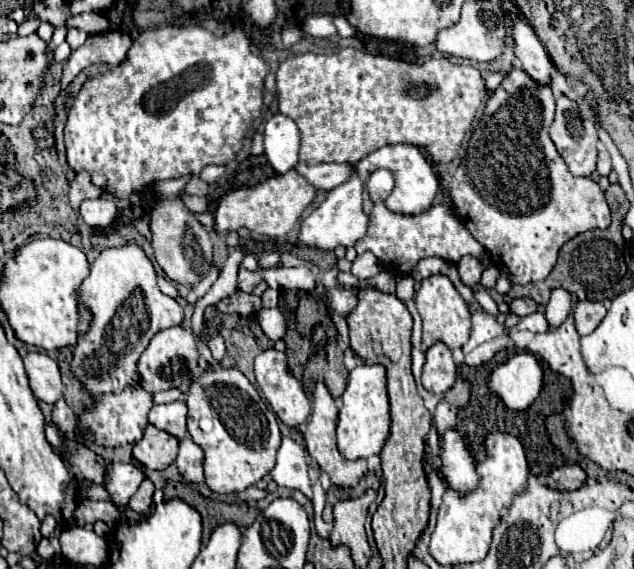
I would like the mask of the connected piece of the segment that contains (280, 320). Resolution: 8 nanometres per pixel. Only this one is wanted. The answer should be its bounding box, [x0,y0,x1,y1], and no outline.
[256,307,286,341]

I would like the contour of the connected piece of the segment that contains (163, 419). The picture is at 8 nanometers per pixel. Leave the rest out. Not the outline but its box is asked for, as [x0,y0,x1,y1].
[148,401,188,439]

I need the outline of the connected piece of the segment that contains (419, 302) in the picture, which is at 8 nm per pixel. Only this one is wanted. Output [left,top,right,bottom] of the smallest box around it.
[414,275,470,351]

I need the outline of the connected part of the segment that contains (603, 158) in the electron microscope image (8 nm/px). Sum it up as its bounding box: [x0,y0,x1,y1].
[598,149,612,175]

